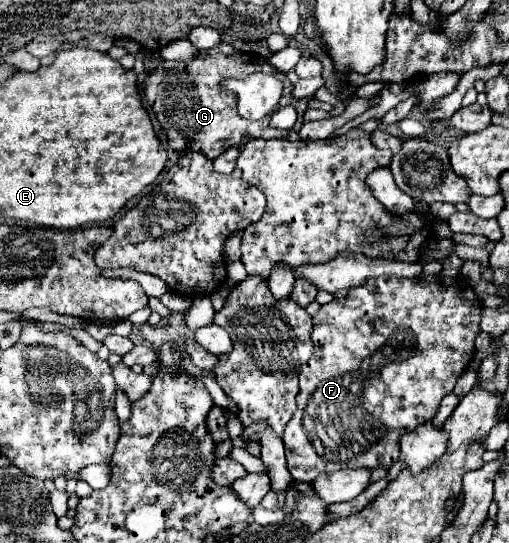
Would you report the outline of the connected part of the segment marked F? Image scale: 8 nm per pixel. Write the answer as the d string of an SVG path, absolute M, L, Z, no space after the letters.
M379 276L375 280L367 280L367 284L359 288L351 288L347 296L335 298L333 302L325 304L319 308L319 312L313 316L313 356L307 360L307 364L301 366L299 370L299 386L301 392L297 396L297 412L293 414L293 420L289 420L283 442L285 442L285 452L287 452L287 466L297 482L313 482L313 478L319 472L333 472L341 468L391 468L399 460L399 440L407 432L407 426L419 426L429 420L439 410L439 402L445 394L453 392L459 376L465 372L469 360L473 358L475 352L475 338L481 332L479 326L481 318L481 304L473 288L461 284L459 280L445 280L443 288L443 276L419 276L419 278L389 278L389 276Z

